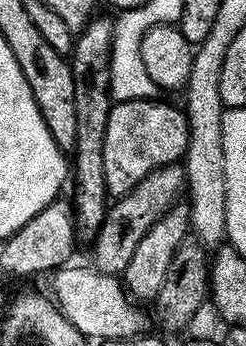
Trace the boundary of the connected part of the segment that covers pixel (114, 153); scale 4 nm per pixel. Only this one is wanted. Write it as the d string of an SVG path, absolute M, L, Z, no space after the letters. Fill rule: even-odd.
M160 98L114 102L103 141L106 189L113 197L131 193L149 173L176 163L189 148L189 117L180 106L160 103Z

